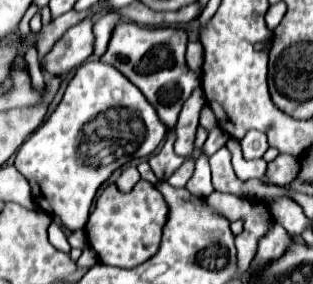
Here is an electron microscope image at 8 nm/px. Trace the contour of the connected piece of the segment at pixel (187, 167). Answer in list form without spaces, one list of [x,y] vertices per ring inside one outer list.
[[[185,160],[183,164],[181,164],[181,168],[167,180],[171,186],[175,186],[175,188],[183,188],[187,182],[189,182],[189,178],[193,176],[193,160]]]

